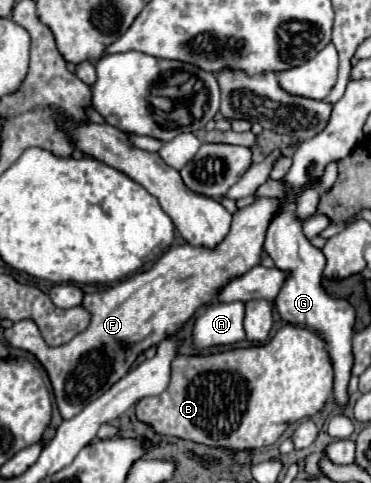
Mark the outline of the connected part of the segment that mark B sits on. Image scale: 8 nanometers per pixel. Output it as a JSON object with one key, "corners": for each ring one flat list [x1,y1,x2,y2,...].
{"corners":[[284,325,266,345,232,349,216,355,178,355,172,365,170,387,158,397,144,397,136,403,136,417,154,427,160,435,174,435,202,445,228,449,256,449,276,443,284,431,316,415,332,393,332,363,324,349,324,341,310,329]]}

